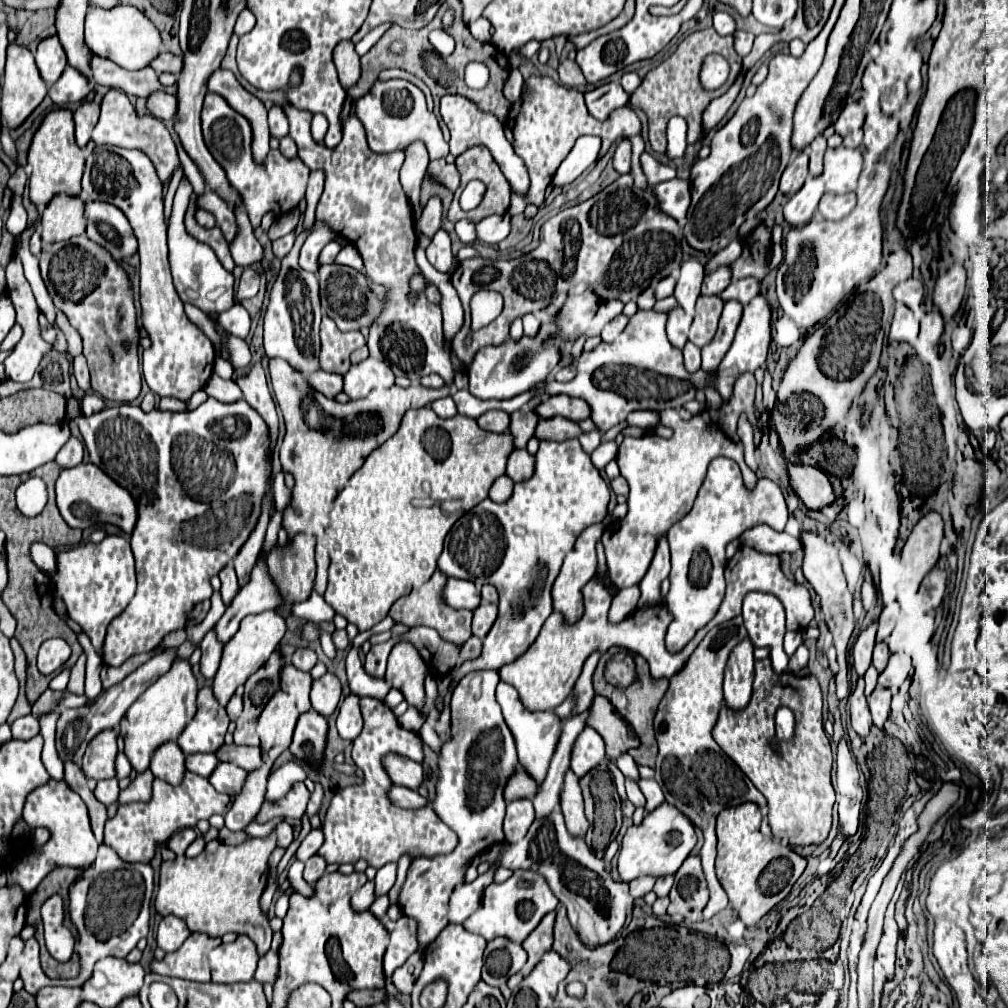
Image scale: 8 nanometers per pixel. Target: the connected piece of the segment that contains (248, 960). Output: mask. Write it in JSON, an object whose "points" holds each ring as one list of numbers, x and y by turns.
{"points":[[239,935,233,943,221,943,209,955,211,981,213,983,237,983,251,981,257,969,259,953,257,945,247,937]]}

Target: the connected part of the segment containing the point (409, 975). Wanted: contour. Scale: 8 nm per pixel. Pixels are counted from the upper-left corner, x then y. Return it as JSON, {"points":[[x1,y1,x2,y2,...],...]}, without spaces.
{"points":[[415,953,415,955,411,955,411,957,405,961,405,965,401,965,399,969,395,969,391,981,393,981,393,985,395,985,401,993,411,993,413,983,415,983,415,979,419,977,421,969,423,969,423,957,421,957,419,953]]}

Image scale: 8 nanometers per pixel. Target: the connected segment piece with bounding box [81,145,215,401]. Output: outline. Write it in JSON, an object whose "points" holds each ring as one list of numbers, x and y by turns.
{"points":[[97,145,87,157,83,173,83,197,119,207,139,239,141,257,141,321,149,333,151,347,143,351,143,375,149,389,161,397,177,397,187,401,195,391,203,389,213,373,215,347,185,315,167,261,167,221,163,211,163,185,155,173,151,159,139,149,123,149,113,145]]}

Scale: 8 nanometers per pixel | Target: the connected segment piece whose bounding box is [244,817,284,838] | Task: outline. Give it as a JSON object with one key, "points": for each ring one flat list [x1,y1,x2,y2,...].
{"points":[[275,817,270,821,259,824,256,821,252,821,246,828,245,833,248,832,248,835,253,835,254,837,266,837,268,836,276,827,278,823,284,820,284,817]]}

